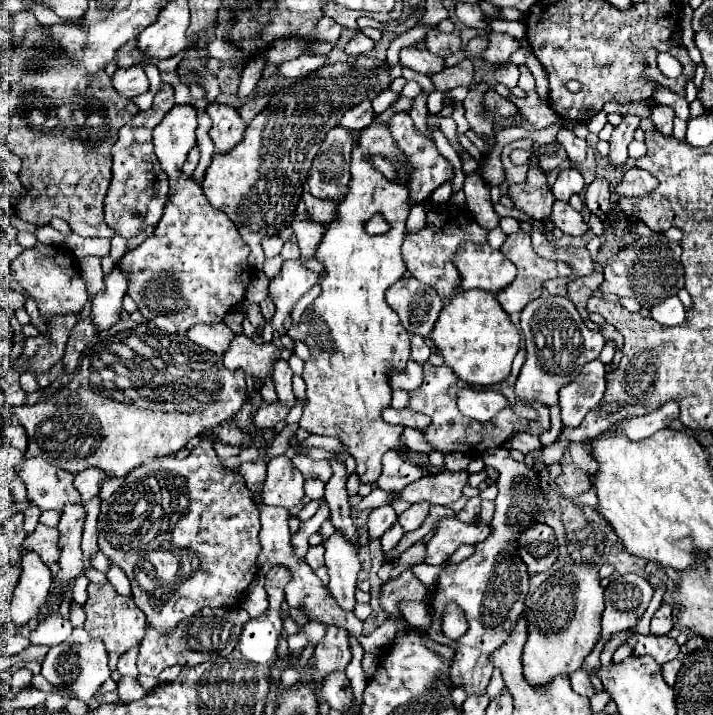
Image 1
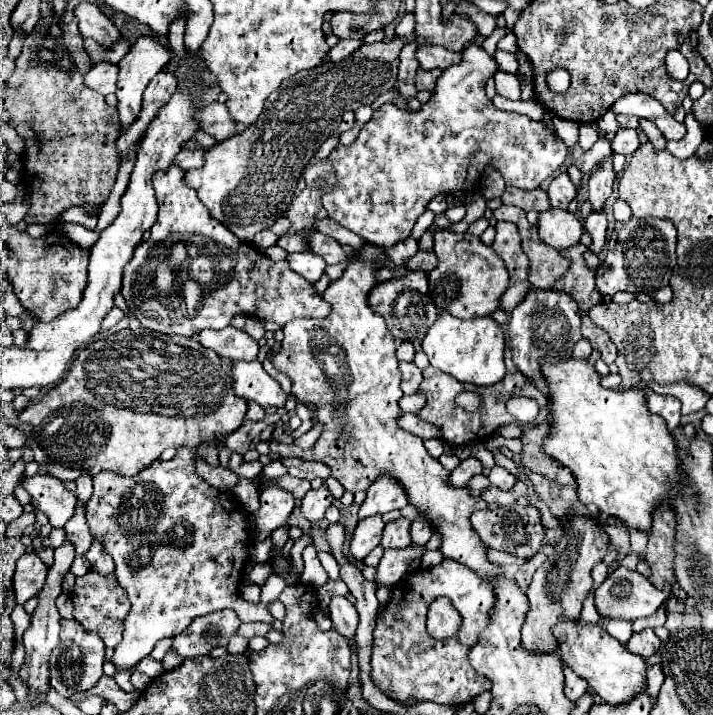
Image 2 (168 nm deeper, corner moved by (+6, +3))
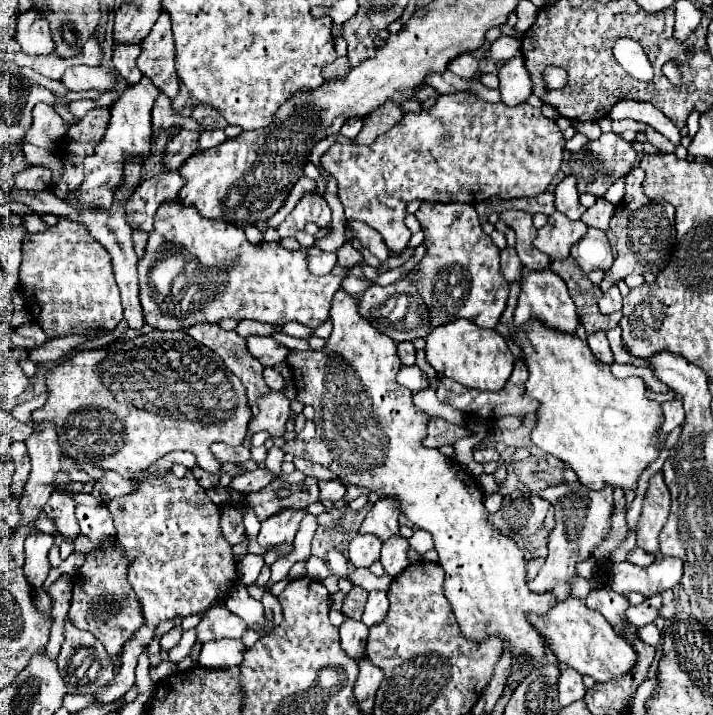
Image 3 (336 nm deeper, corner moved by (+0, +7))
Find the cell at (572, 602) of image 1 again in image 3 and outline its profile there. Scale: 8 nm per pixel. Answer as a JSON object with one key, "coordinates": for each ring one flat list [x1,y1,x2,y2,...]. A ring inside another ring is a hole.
{"coordinates":[[563,483,555,487,547,487,539,493,543,499,553,503,555,507,555,529,549,537,549,555,539,575,529,581,529,589,533,593,551,593,555,601,565,601,571,597,569,579,577,577,577,565,593,557,597,545,601,545,611,531,611,513,613,513,613,489,605,485,601,491,591,491,577,483]]}

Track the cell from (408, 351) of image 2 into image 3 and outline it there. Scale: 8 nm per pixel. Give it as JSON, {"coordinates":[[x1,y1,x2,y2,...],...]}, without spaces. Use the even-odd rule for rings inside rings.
{"coordinates":[[397,343,397,353,399,353,403,365,413,365,415,359,417,359,413,343]]}

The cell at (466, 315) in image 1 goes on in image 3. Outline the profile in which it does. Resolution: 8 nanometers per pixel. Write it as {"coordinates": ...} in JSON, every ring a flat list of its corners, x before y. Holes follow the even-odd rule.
{"coordinates":[[451,321,449,325,433,329,427,337,425,353,427,361,439,375,451,377,455,381,461,381,465,387,481,391,503,389,515,363,507,341,495,329,477,329,473,321]]}

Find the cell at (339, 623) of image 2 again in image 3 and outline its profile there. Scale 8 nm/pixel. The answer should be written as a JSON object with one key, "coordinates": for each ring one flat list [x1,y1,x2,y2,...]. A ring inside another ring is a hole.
{"coordinates":[[347,617,345,623,339,627,339,633,341,633,341,647,347,651,347,655,359,659,367,643,367,625,363,621,353,621,351,617]]}

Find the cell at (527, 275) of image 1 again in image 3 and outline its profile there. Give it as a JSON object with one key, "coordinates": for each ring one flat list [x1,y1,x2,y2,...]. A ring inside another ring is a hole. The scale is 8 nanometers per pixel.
{"coordinates":[[505,247,501,251,501,273,509,283,517,283,521,279,521,259,513,247]]}

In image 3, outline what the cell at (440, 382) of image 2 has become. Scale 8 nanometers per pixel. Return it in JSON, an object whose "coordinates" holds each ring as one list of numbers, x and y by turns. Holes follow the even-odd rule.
{"coordinates":[[509,341,509,349,511,349,513,355,515,355,515,369,513,369,509,381,505,383,505,387,503,387,501,391,491,393,491,391,467,389,467,387,463,387,461,383,457,383,457,381,453,381,453,379,449,379,449,377,447,377,447,379,441,377,441,379,439,379,439,387,437,387,437,399,439,399,441,403,445,403,445,405,451,405,451,407,455,407,455,409,459,409,459,411,463,411,463,413,467,413,467,415,475,415,475,417,479,417,479,419,483,419,483,421,495,421,495,419,507,417,507,415,513,415,513,417,519,417,519,419,525,419,525,417,529,417,529,415,537,415,539,405,537,405,537,401,533,401,533,399,527,395,527,391,525,391,527,365,525,365,525,361,523,361,523,353,519,351,519,347,517,347,513,341]]}

